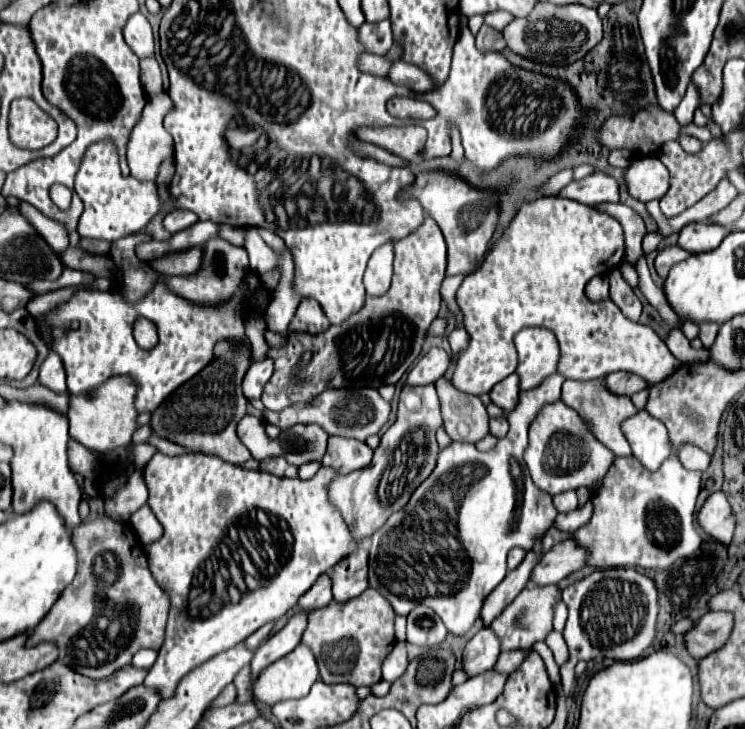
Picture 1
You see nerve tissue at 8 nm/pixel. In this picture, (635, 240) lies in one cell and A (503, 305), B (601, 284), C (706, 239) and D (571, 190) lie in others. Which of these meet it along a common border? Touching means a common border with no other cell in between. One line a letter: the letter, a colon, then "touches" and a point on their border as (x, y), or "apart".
A: touches (619, 223)
B: apart
C: apart
D: touches (607, 202)

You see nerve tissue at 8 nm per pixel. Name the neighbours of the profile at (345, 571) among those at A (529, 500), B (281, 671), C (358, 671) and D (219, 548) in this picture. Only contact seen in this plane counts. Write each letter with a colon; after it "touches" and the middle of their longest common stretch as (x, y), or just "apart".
A: touches (368, 566)
B: apart
C: touches (351, 598)
D: touches (340, 559)

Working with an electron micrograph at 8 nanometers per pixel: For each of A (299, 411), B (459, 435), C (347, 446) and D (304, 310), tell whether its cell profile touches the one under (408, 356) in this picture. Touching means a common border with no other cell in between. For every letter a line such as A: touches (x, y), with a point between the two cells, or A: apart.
A: touches (320, 393)
B: apart
C: apart
D: touches (309, 332)

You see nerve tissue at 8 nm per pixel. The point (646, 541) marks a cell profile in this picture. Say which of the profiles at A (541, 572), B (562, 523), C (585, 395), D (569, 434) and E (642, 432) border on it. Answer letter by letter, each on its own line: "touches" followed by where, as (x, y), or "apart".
A: touches (581, 546)
B: touches (588, 519)
C: touches (623, 456)
D: touches (608, 469)
E: touches (646, 467)

